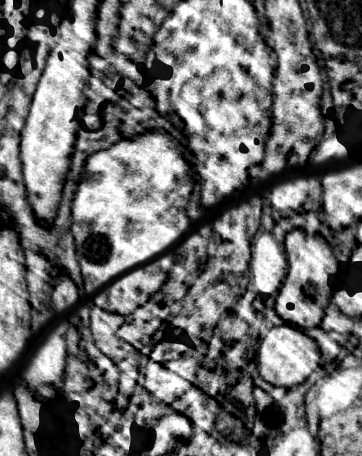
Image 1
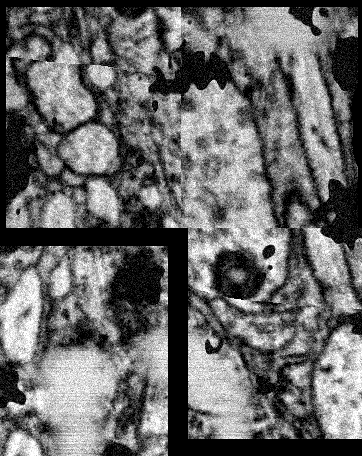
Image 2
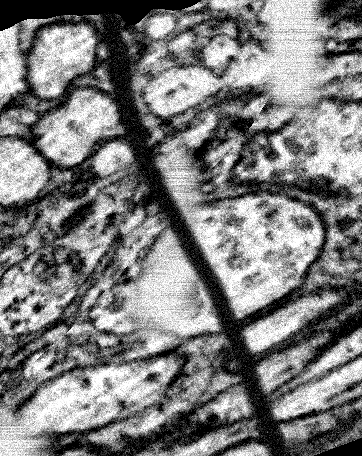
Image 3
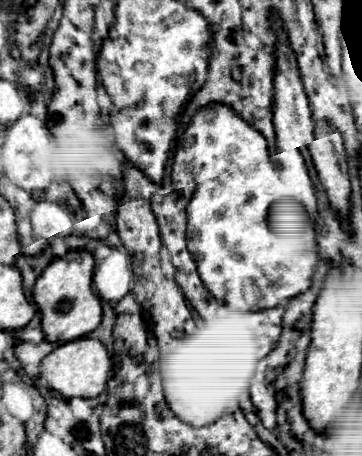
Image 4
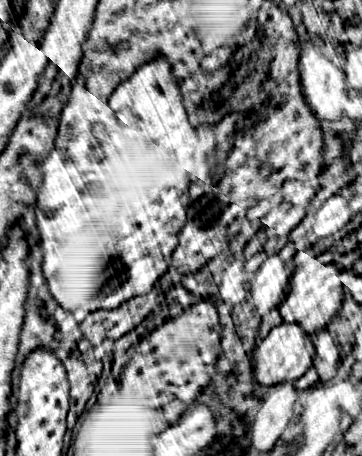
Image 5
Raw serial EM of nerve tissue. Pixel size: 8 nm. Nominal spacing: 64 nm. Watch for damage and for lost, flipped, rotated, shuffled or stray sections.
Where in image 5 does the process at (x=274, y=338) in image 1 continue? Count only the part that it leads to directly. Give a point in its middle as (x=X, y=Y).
(x=284, y=354)

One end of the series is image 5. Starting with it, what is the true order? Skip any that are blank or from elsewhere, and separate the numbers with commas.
5, 2, 3, 4, 1

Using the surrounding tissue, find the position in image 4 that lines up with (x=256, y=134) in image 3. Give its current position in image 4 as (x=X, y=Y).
(x=118, y=132)

